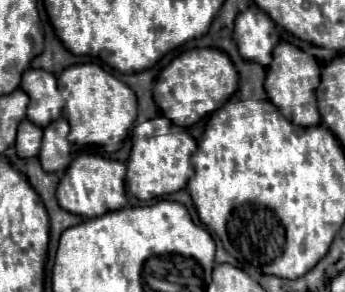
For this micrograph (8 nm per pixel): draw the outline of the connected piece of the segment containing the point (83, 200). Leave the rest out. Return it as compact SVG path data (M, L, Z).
M80 155L70 163L70 167L66 169L66 177L62 177L58 185L58 203L60 207L64 207L64 211L72 211L74 215L82 217L96 217L104 215L104 211L118 211L128 203L124 175L126 165L120 161L98 155Z

